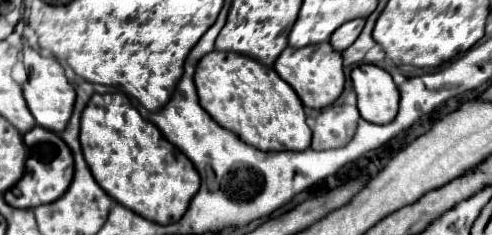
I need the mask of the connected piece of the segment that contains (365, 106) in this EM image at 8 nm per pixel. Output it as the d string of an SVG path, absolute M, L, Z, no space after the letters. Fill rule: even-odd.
M361 64L351 72L351 80L361 118L373 124L393 122L399 112L399 88L391 74L375 64Z

